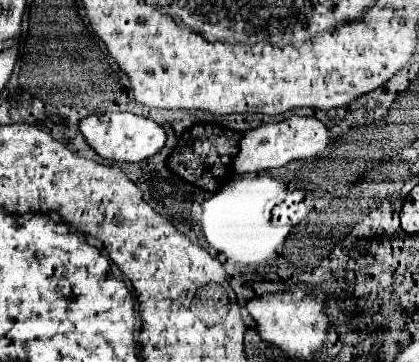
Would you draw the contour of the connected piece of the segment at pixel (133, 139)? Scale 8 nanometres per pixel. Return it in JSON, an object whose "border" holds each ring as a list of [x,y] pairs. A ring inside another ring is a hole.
{"border":[[[132,112],[88,116],[80,122],[80,130],[86,136],[90,148],[96,150],[98,156],[116,160],[116,162],[142,162],[142,160],[152,158],[158,152],[162,152],[162,148],[166,144],[166,132],[160,124],[156,124],[150,118],[136,116]]]}

